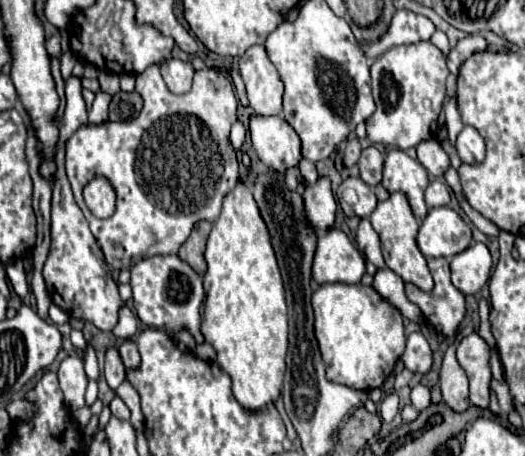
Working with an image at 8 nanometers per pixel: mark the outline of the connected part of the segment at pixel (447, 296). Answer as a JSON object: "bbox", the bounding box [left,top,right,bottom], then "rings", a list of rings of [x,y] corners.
{"bbox":[405,257,465,337],"rings":[[[429,257],[429,269],[435,279],[435,287],[425,293],[419,287],[407,283],[405,295],[411,303],[415,303],[425,319],[441,333],[443,337],[453,337],[459,323],[465,317],[465,297],[449,279],[449,261],[445,257]]]}

